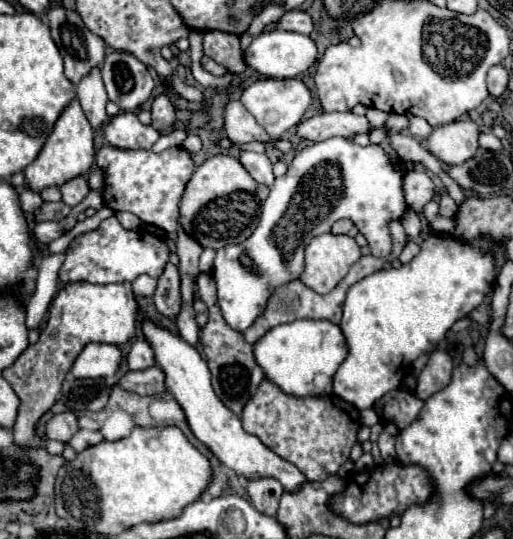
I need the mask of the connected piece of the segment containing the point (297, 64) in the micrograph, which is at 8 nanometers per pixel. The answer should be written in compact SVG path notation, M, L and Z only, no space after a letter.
M275 29L269 33L257 35L245 51L247 67L259 71L265 77L275 77L275 79L297 77L299 73L305 73L315 63L315 59L317 59L317 45L309 35L291 33L291 31L283 31L283 29Z

